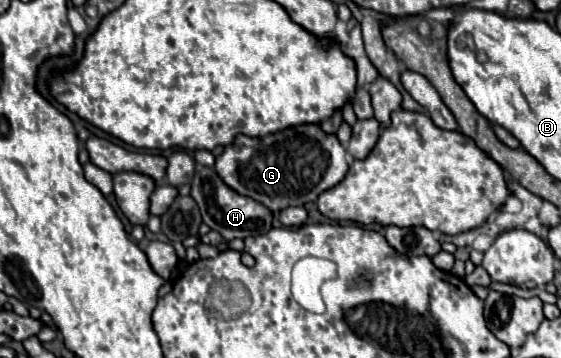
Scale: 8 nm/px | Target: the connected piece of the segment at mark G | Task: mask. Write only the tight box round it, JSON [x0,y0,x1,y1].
[214,124,348,216]

